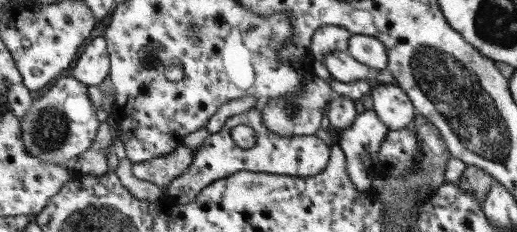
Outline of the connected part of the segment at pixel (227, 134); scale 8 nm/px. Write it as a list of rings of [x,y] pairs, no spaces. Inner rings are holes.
[[[255,106],[240,115],[227,119],[223,127],[204,142],[194,157],[194,163],[186,169],[172,185],[168,187],[169,200],[181,204],[190,204],[197,196],[214,182],[222,181],[234,174],[248,171],[250,173],[266,173],[289,175],[290,177],[312,177],[325,172],[329,166],[333,150],[322,138],[316,135],[282,136],[270,130],[264,123],[262,106]],[[246,124],[257,132],[257,144],[250,150],[244,150],[233,139],[235,126]]]

